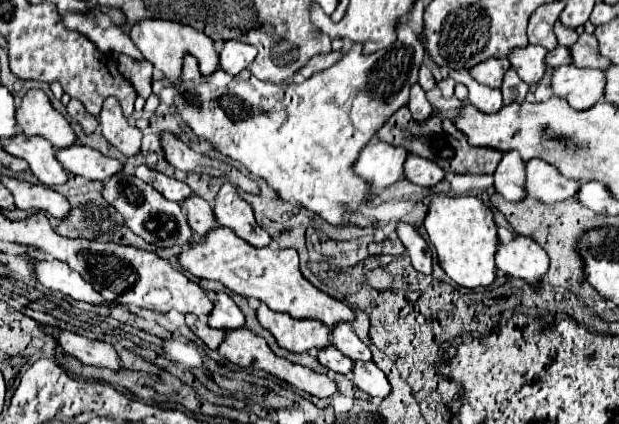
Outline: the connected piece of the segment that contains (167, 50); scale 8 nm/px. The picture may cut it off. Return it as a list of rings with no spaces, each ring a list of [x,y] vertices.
[[[143,21],[143,23],[139,23],[131,29],[129,37],[139,47],[143,57],[149,63],[153,63],[153,67],[167,81],[171,81],[175,85],[183,85],[181,69],[183,69],[183,57],[185,55],[193,55],[197,59],[201,75],[211,75],[211,73],[221,69],[219,67],[219,51],[215,49],[215,41],[209,39],[205,33],[199,33],[197,29],[189,27],[189,25],[181,25],[181,23],[175,23],[175,21]]]

